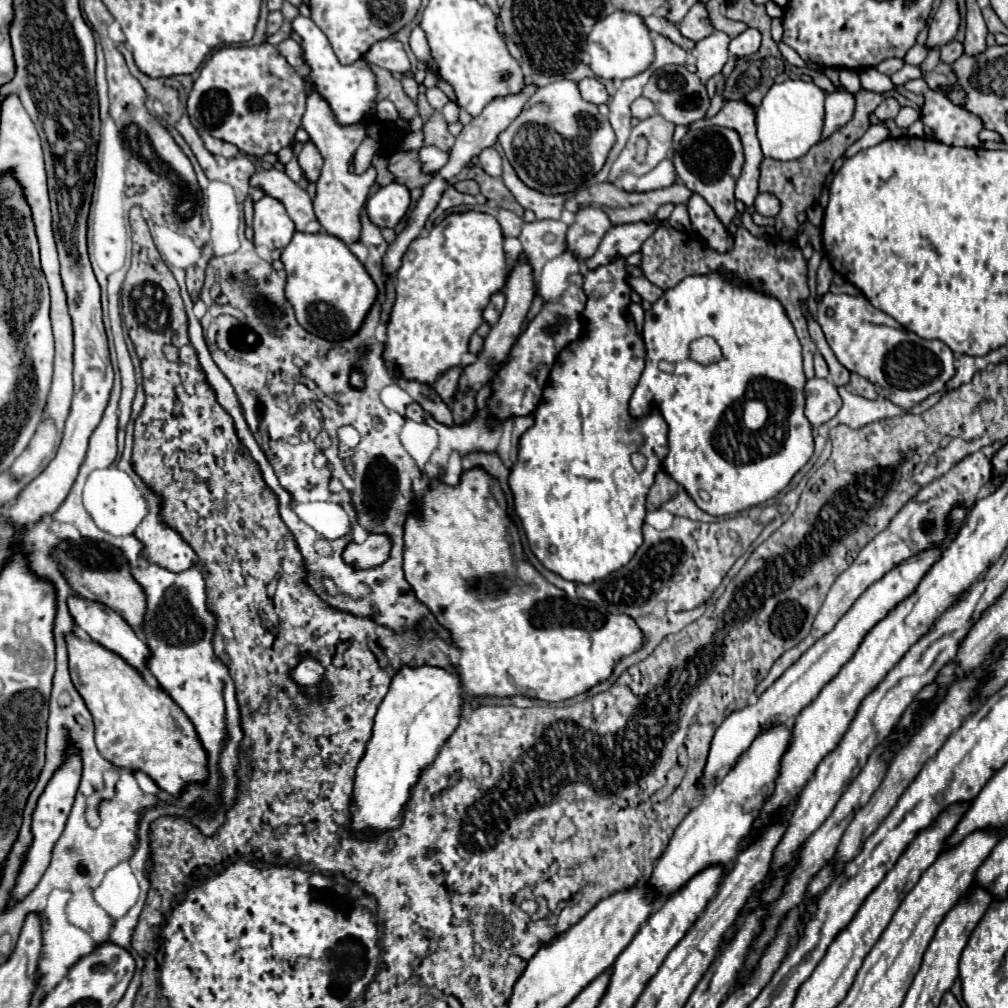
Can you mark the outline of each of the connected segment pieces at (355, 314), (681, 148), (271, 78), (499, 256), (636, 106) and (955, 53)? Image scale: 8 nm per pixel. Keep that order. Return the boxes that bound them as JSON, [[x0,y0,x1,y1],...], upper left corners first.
[[282,232,378,342],[674,126,744,224],[188,42,306,156],[384,210,506,384],[632,96,656,120],[940,40,964,64]]

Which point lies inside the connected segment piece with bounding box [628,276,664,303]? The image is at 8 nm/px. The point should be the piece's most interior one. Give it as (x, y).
(649, 292)

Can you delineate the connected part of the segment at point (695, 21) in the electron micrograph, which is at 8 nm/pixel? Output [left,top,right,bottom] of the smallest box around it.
[680,2,714,42]

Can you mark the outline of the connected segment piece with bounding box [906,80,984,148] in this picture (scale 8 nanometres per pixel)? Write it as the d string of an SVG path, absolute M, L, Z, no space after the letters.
M910 80L906 84L910 92L916 92L916 86L924 96L922 122L934 132L934 138L938 142L969 148L978 148L981 145L979 133L984 126L979 117L962 106L952 104L940 92L930 90L924 80Z

